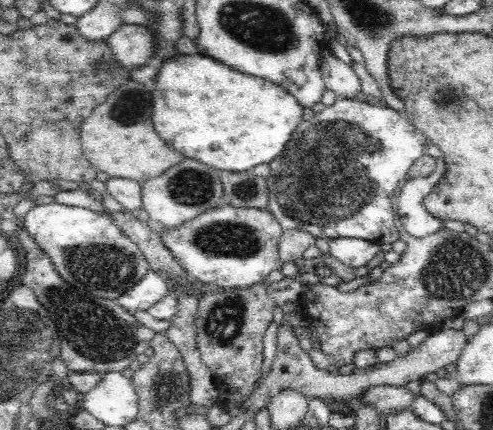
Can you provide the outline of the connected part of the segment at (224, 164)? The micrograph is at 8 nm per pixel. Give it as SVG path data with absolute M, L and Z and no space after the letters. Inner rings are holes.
M178 54L178 58L174 60L166 60L166 64L162 64L159 68L158 76L155 76L154 81L150 86L156 86L154 88L154 112L152 112L152 120L154 120L154 128L162 140L169 145L170 148L178 148L178 152L182 152L184 158L194 160L200 160L200 162L208 164L208 166L217 168L219 171L227 170L228 172L244 172L251 170L254 166L260 166L260 164L268 164L272 162L276 156L282 154L282 150L286 148L286 144L289 143L293 132L296 127L303 121L302 109L303 106L296 100L296 97L292 96L285 88L282 88L279 84L272 83L271 80L262 78L254 78L254 76L246 76L242 72L234 72L232 68L228 68L226 64L218 62L218 60L212 60L208 56L194 56Z

